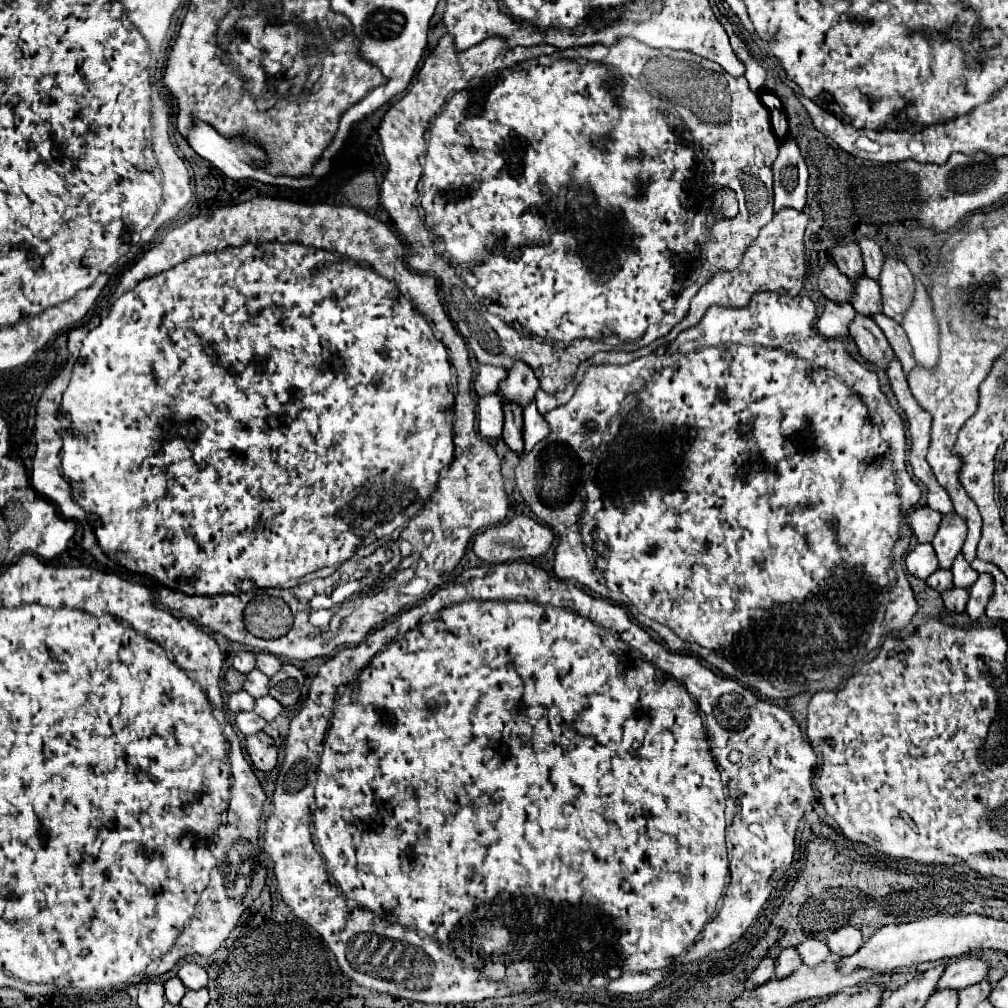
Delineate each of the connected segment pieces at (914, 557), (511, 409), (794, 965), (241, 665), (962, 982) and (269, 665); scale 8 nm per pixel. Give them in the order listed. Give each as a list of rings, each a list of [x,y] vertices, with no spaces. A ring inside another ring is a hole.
[[[916,543],[914,549],[908,551],[906,555],[906,569],[908,573],[926,579],[930,573],[938,569],[938,559],[930,543]]]
[[[502,401],[504,405],[504,431],[502,431],[502,439],[506,441],[506,445],[516,451],[522,453],[524,443],[522,443],[522,407],[512,403],[512,401]]]
[[[794,947],[782,949],[778,959],[776,959],[776,977],[786,977],[790,975],[794,969],[798,969],[798,965],[802,963],[802,959],[798,957],[798,951]]]
[[[240,651],[234,655],[232,659],[232,667],[242,671],[242,673],[248,673],[250,669],[254,669],[254,653],[252,651]]]
[[[962,955],[956,961],[948,963],[946,973],[940,977],[938,987],[950,987],[950,989],[964,989],[968,985],[974,985],[982,979],[986,979],[990,971],[990,963],[980,955]]]
[[[256,653],[256,667],[258,667],[264,675],[272,677],[272,675],[282,667],[282,661],[280,661],[278,657],[270,655],[270,653]]]

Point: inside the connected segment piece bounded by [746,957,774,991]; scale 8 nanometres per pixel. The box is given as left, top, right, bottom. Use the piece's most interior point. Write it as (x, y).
(765, 970)

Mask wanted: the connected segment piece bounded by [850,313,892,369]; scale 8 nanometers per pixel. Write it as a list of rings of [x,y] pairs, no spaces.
[[[860,313],[850,323],[850,335],[856,341],[860,355],[868,363],[878,363],[880,367],[886,369],[886,357],[890,357],[890,345],[882,333],[882,329],[870,319]]]

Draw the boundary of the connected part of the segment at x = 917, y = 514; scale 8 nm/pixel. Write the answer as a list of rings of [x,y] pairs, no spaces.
[[[928,505],[922,507],[914,507],[908,513],[908,521],[910,527],[914,531],[914,535],[918,537],[918,541],[932,541],[934,537],[934,529],[938,529],[938,521],[940,521],[940,513],[936,513],[934,509],[930,509]]]

